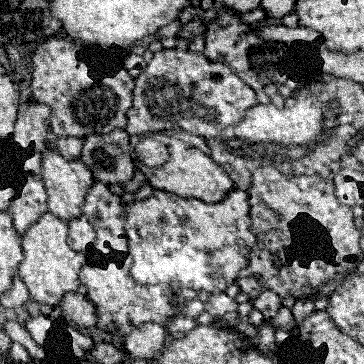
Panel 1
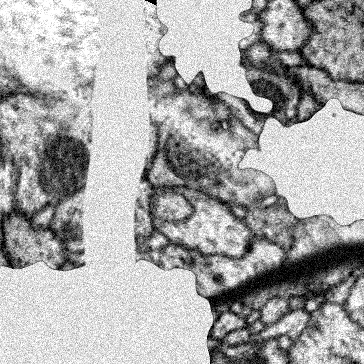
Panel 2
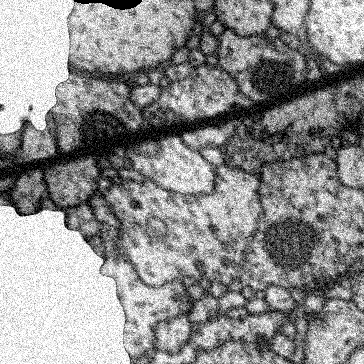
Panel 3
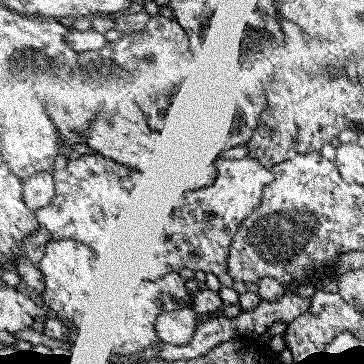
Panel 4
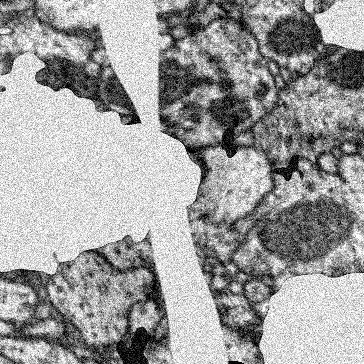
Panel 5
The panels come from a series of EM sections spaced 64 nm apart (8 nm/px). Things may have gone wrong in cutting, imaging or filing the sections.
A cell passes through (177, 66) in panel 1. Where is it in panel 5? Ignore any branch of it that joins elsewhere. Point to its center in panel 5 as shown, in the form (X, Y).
(216, 78)

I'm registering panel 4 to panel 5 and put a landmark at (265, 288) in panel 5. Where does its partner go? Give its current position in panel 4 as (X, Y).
(253, 298)

